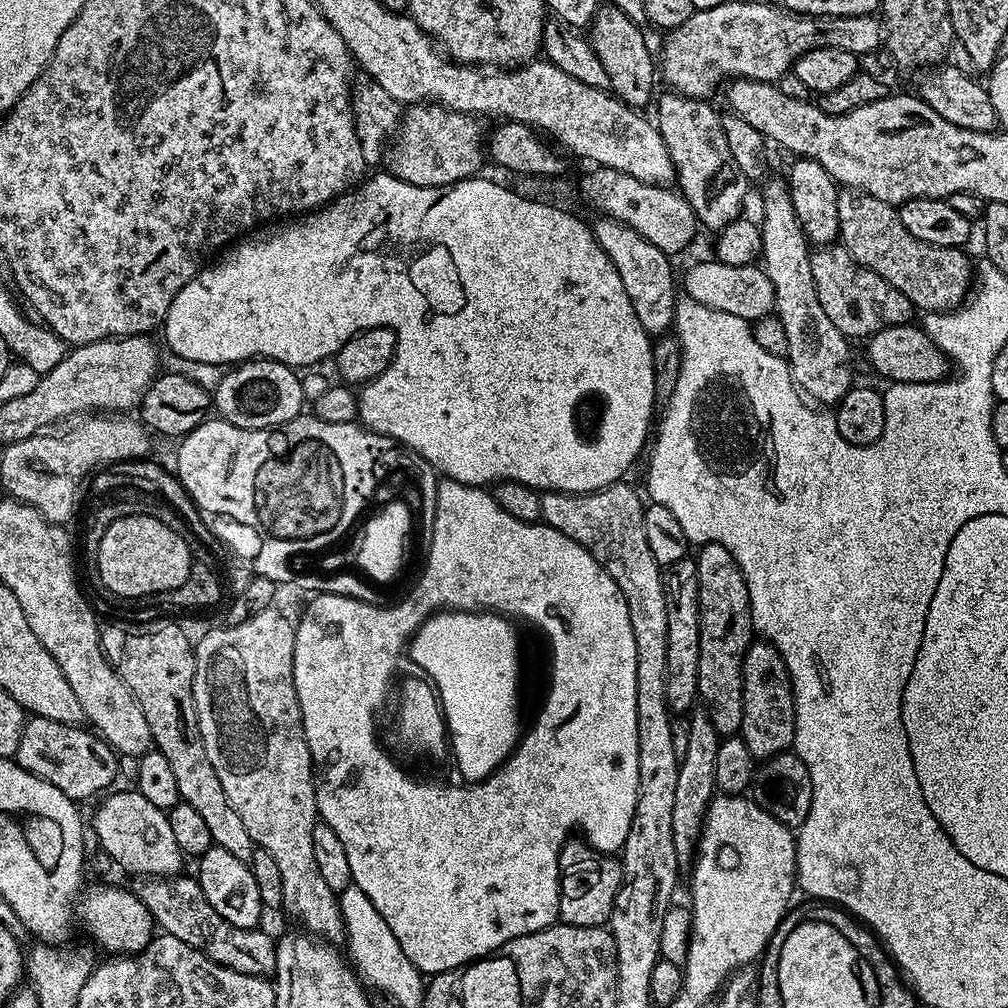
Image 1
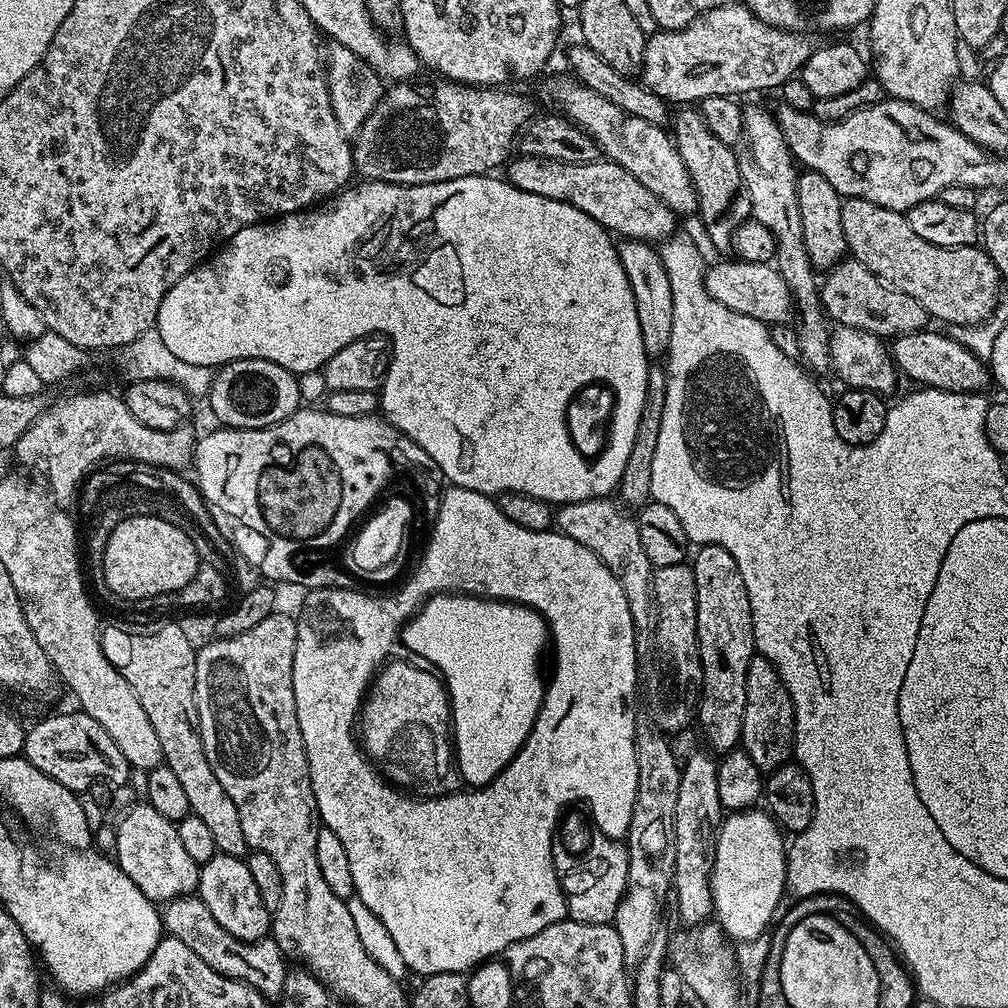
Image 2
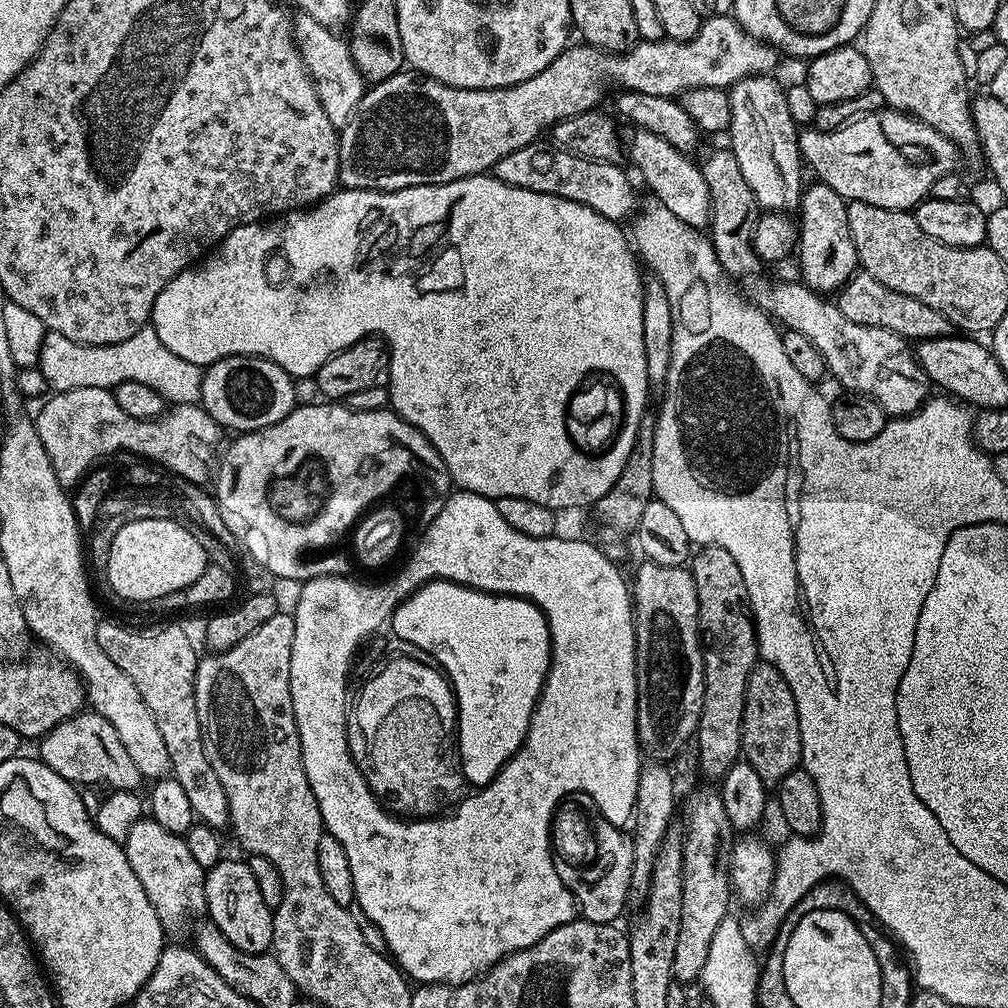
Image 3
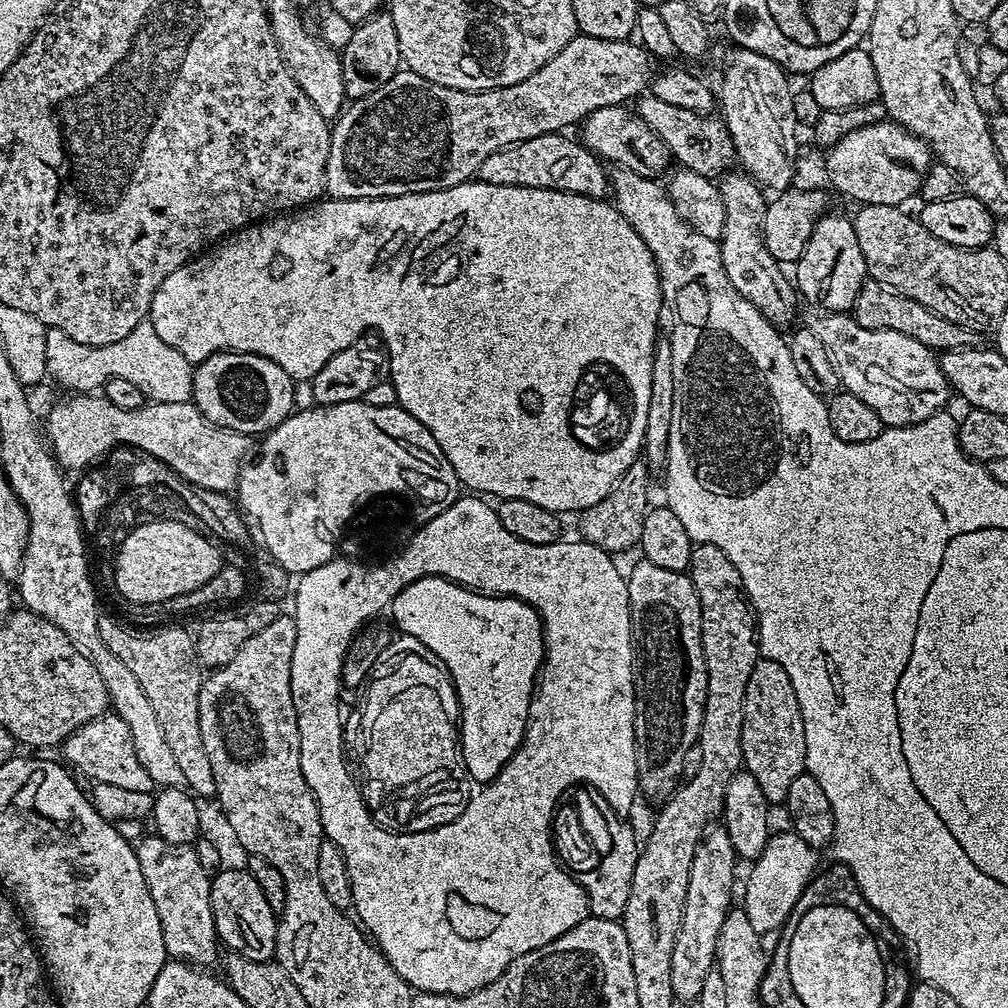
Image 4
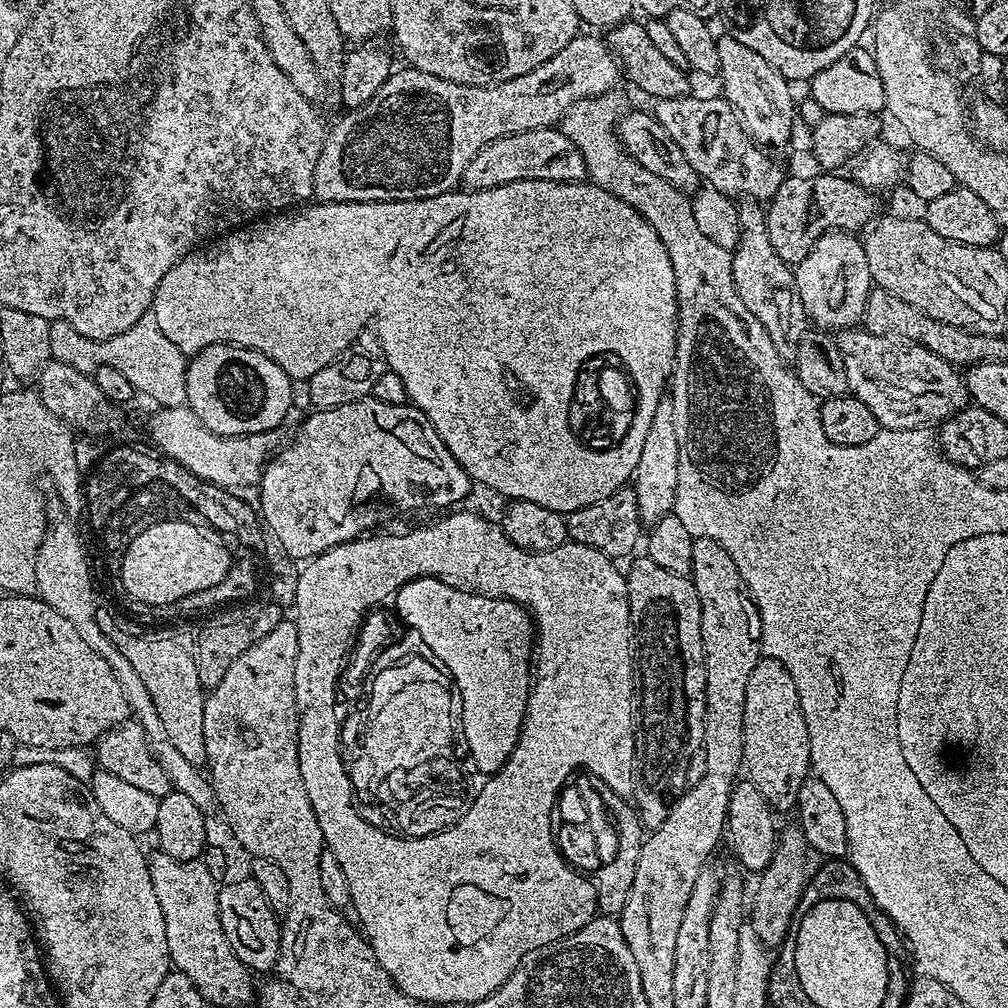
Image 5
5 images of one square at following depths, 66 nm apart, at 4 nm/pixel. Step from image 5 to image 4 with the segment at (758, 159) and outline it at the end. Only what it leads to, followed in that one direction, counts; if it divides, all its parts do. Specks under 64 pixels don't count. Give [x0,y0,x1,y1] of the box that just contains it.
[634,94,737,178]

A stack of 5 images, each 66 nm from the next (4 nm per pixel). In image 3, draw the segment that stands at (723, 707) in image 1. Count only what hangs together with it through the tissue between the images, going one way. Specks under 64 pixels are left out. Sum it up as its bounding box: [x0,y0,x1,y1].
[690,544,758,778]

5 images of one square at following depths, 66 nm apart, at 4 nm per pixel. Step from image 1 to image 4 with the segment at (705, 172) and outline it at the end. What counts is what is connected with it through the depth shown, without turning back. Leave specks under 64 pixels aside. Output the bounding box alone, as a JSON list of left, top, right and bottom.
[718,170,796,326]

